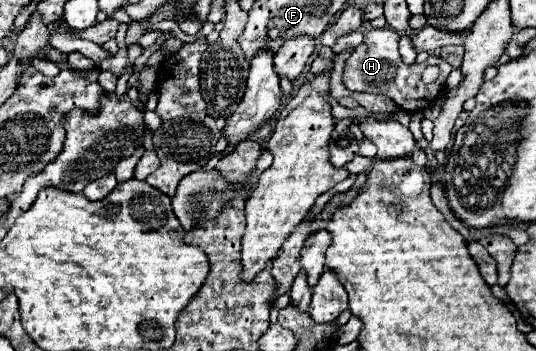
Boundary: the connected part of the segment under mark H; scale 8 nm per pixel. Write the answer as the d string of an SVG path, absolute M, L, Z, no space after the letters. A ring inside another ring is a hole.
M382 28L382 30L366 32L364 42L358 48L354 48L352 56L346 60L344 86L348 90L356 90L356 92L374 92L374 94L388 96L406 112L426 110L440 96L452 66L440 56L428 56L428 60L422 62L422 64L420 62L406 64L402 60L402 56L398 54L398 40L400 40L400 34L394 32L394 30ZM426 64L436 64L440 68L440 78L434 84L424 84L422 82L422 72L424 72Z

